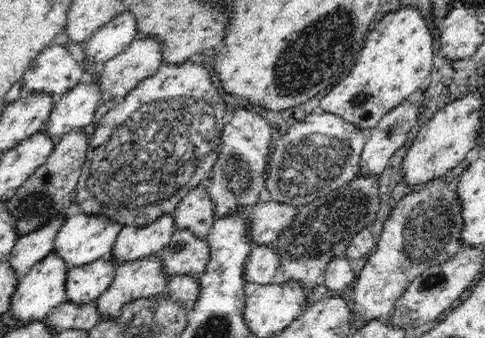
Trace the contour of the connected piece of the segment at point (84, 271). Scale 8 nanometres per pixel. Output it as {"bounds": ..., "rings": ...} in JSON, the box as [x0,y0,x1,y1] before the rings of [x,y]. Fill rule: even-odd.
{"bounds":[66,254,117,303],"rings":[[[112,254],[88,264],[70,266],[66,276],[67,300],[87,303],[97,299],[112,284],[117,266]]]}

